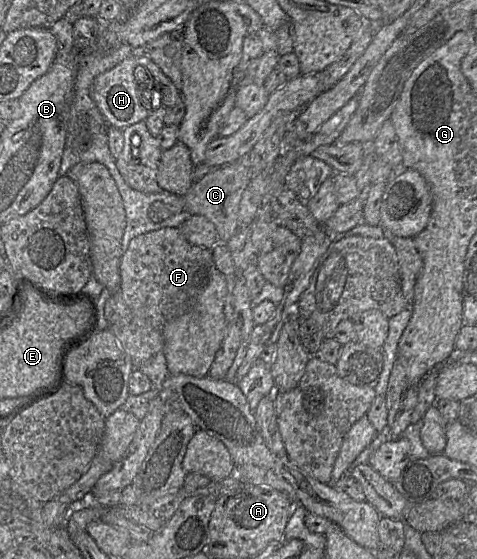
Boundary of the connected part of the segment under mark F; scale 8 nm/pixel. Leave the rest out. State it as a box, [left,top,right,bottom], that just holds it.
[104,227,215,369]

